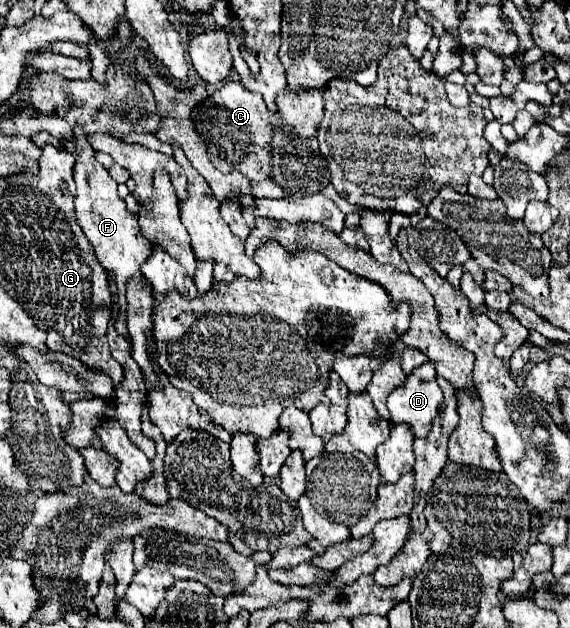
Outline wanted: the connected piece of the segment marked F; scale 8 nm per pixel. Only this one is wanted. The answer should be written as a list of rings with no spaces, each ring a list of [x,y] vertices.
[[[81,127],[73,129],[75,139],[65,141],[65,149],[71,151],[77,159],[75,163],[75,181],[77,181],[77,197],[75,197],[75,211],[77,211],[77,221],[91,241],[99,263],[115,277],[117,285],[117,317],[115,317],[115,329],[125,335],[127,341],[131,341],[127,333],[127,301],[125,301],[125,285],[129,279],[143,279],[141,275],[141,263],[149,259],[153,253],[153,245],[141,235],[137,217],[133,217],[125,209],[125,201],[119,199],[117,195],[117,183],[111,179],[107,169],[95,159],[95,149],[89,147],[89,141]]]

